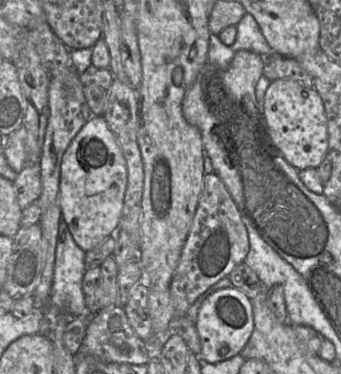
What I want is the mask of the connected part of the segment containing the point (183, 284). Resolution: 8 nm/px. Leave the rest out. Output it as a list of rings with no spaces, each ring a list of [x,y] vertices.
[[[215,172],[205,174],[197,209],[169,286],[175,317],[186,316],[196,299],[243,263],[248,252],[248,232],[235,201]]]

